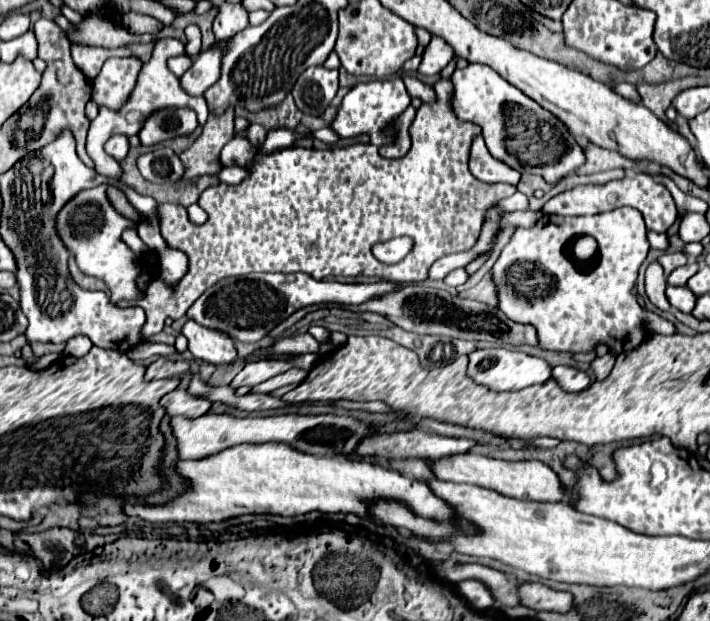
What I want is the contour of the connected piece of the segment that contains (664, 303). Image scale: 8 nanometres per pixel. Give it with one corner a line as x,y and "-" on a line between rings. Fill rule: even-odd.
654,261
646,269
646,295
652,305
656,305
662,311
668,311
670,303
664,295
664,289
666,289
666,275
664,275
660,263

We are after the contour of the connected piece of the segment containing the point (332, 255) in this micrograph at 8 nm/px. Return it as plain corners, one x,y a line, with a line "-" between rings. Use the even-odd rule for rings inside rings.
450,79
436,81
432,89
436,93
436,101
422,103
422,107
418,109
418,115
412,123
412,149
406,153
406,157
398,161
386,161
384,157
380,157
374,145
360,143
326,151
286,147
280,151
276,149
268,155
256,153
254,159
248,163
248,177
240,185
218,183
208,187
198,200
200,207
208,213
206,225
194,225
188,219
184,205
158,205
162,237
168,247
188,253
188,271
176,285
168,285
160,275
152,275
146,295
142,299
120,301
116,305
142,307
146,311
146,325
142,329
142,335
152,337
162,331
162,325
168,317
180,319
188,311
188,307
206,291
206,287
212,287
220,279
232,275
244,275
252,271
304,271
310,273
314,279
366,275
402,283
424,281
428,269
436,259
470,249
470,245
474,245
480,235
482,217
486,215
486,209
516,191
516,187
508,183
482,183
468,171
470,145
474,135
480,133
480,129
474,123
466,123
454,117
454,85
-
402,235
414,239
414,249
406,255
404,261
400,261
398,265
386,265
372,255
370,249
374,243

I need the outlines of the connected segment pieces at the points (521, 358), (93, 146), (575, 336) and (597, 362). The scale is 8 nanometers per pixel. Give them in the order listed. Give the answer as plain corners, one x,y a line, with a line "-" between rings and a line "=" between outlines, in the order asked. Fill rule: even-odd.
476,349
468,355
468,359
468,377
492,391
516,391
522,387
544,383
552,375
552,367
544,359
514,349
=
162,39
156,43
156,49
154,49
154,55
148,63
144,63
140,75
138,75
138,83
134,87
134,91
130,93
126,105
122,105
120,109
112,111
108,107
100,107
98,111
98,117
90,123
90,131
88,131
88,143
86,143
86,151
88,155
92,157
92,161
96,163
96,171
106,175
106,177
114,177
114,179
120,179
122,175
122,169
118,165
118,161
110,159
104,151
104,143
116,135
116,133
125,133
127,137
137,135
142,127
142,121
154,113
154,109
164,109
164,107
170,107
170,105
178,105
178,107
190,107
196,111
198,123
204,125
206,123
209,110
206,105
206,99
204,97
192,97
192,95
186,95
178,77
168,69
166,61
168,57
174,57
174,55
182,55
184,53
184,45
176,39
-
140,121
140,123
138,123
=
620,207
608,213
598,213
590,217
564,217
564,215
542,215
538,223
530,229
518,227
514,235
510,237
508,245
502,249
498,261
492,267
494,281
498,287
500,297
500,309
516,323
530,323
538,331
538,347
548,351
594,351
596,343
604,343
610,347
610,351
624,353
632,351
642,343
642,339
648,337
648,333
642,333
642,321
650,321
652,333
662,335
674,335
674,325
648,309
642,309
634,291
638,269
642,261
648,255
648,241
646,241
646,227
644,219
636,209
-
590,235
598,241
598,251
586,259
580,261
574,257
574,243
-
550,265
554,265
554,277
558,277
558,289
550,289
=
606,353
606,355
602,355
602,357
596,357
590,367
592,367
596,379
602,381
602,379
608,377
608,373
610,373
612,367
614,367
614,355
612,355
612,353

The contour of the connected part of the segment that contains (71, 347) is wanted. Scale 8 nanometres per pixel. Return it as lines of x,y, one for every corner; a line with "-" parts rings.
76,335
72,341
66,343
64,353
72,355
72,357
82,357
82,355
86,355
90,351
90,347
92,347
90,339
86,339
84,335

